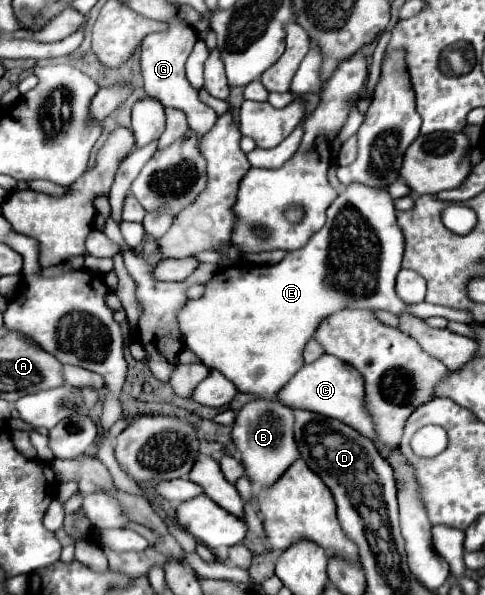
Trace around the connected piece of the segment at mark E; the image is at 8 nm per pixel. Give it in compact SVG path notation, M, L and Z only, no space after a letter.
M349 183L327 209L327 223L317 231L303 249L289 251L277 265L249 265L235 263L219 267L199 299L189 299L179 309L179 329L185 345L209 367L223 373L237 391L253 393L265 399L275 399L275 393L301 369L303 347L313 337L317 325L331 313L343 307L357 309L385 309L395 313L411 313L415 317L445 317L451 319L453 311L431 303L417 303L407 307L395 293L395 275L401 269L403 233L397 225L393 199L385 189Z

